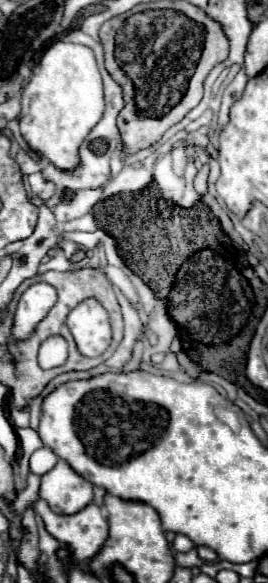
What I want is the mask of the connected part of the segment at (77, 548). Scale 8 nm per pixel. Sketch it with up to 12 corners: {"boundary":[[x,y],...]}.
{"boundary":[[45,500],[33,510],[73,560],[91,562],[107,540],[97,504],[57,514]]}

